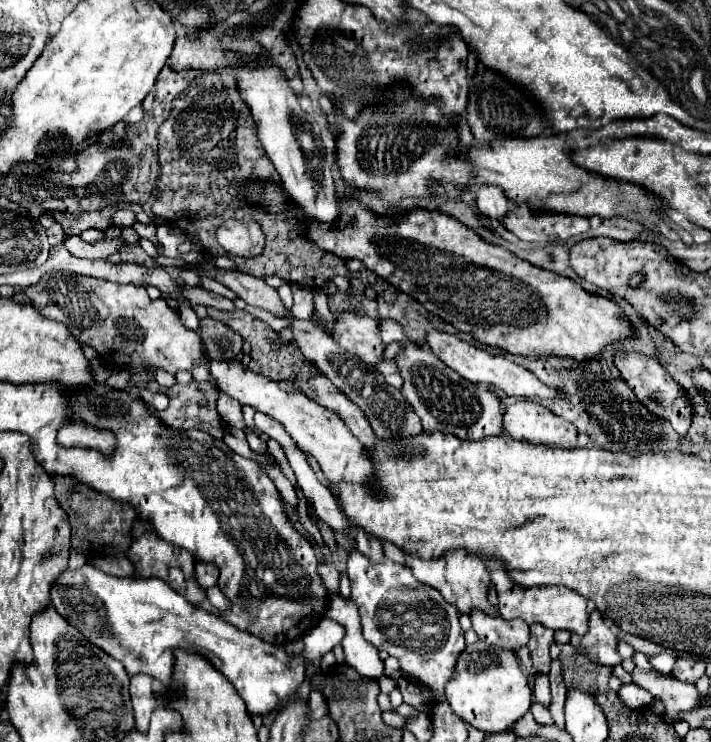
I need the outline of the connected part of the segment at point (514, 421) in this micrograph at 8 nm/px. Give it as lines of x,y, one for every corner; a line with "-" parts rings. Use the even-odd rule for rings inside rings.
522,400
506,408
504,430
514,440
530,444
546,444
558,448
576,448
576,426
568,420
552,414
538,402

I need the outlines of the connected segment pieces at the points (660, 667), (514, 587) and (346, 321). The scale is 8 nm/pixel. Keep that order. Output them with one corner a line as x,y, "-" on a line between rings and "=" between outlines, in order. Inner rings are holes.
656,654
656,656
646,656
650,666
658,672
664,672
664,674
670,674
672,672
672,662
674,658
668,658
666,654
=
484,558
486,566
492,570
490,578
492,584
498,592
498,612
504,620
512,620
512,618
522,618
526,624
542,624
548,626
552,630
570,630
570,632
578,632
584,634
588,630
588,610
586,610
586,598
582,598
580,594
572,594
572,590
564,590
564,586
520,586
516,584
506,568
504,562
500,558
=
340,312
340,314
336,314
330,336
346,352
360,356
370,366
374,366
382,360
384,344
380,342
378,322
374,322
374,318
370,318
370,316

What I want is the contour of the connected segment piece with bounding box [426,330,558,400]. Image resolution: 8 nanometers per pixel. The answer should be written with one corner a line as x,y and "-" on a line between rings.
430,330
426,334
426,342
432,348
432,352
452,370
456,370
460,376
464,376
470,382
476,384
488,384
494,386
496,390
504,392
506,396
524,396
524,398
542,398
542,400
550,400
558,394
558,390
542,384
532,372
528,372
526,368
510,362
508,358
500,356
500,354
490,354
484,348
478,348
474,344
468,344
466,340
460,340
454,334
446,334
446,332
438,332
438,330

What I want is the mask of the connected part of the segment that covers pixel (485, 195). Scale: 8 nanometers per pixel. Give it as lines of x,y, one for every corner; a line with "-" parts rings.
486,184
478,188
476,204
478,204
480,212
492,220
504,218
504,214
510,208
510,202
504,196
504,192
500,190
500,186
486,186

